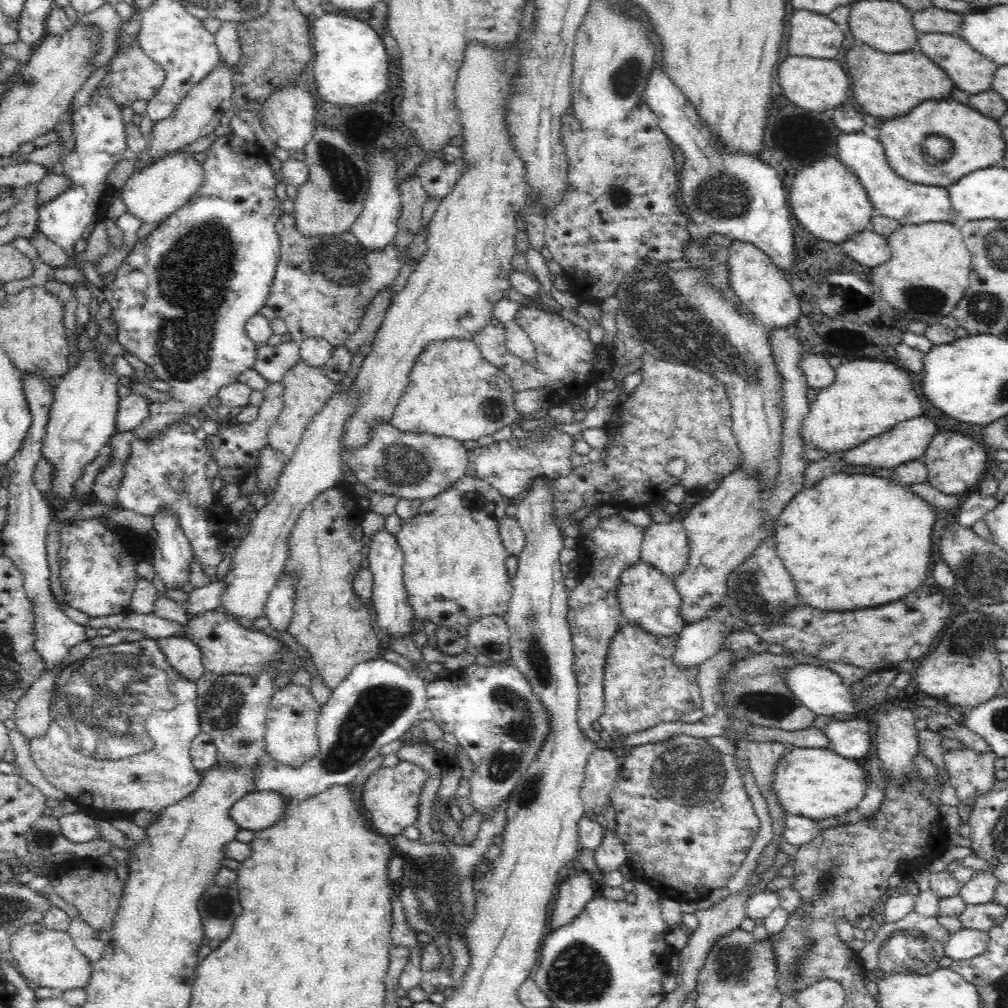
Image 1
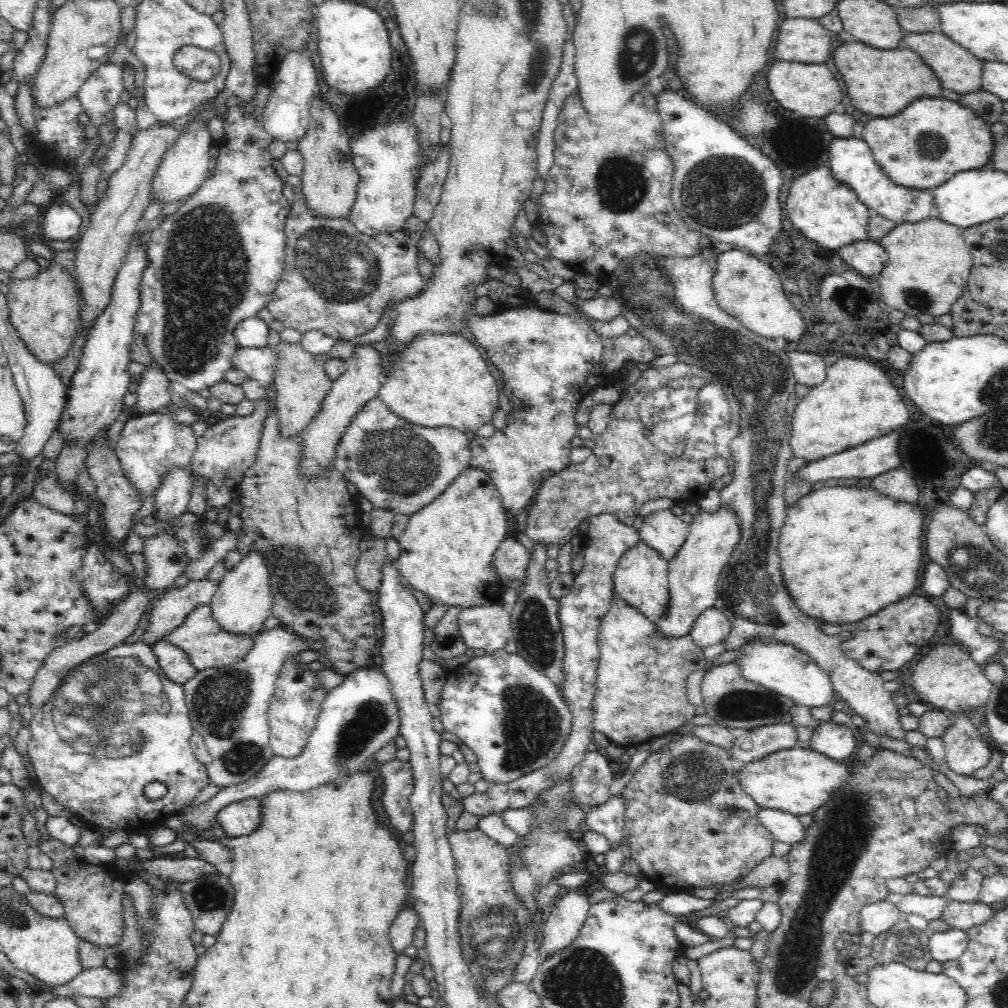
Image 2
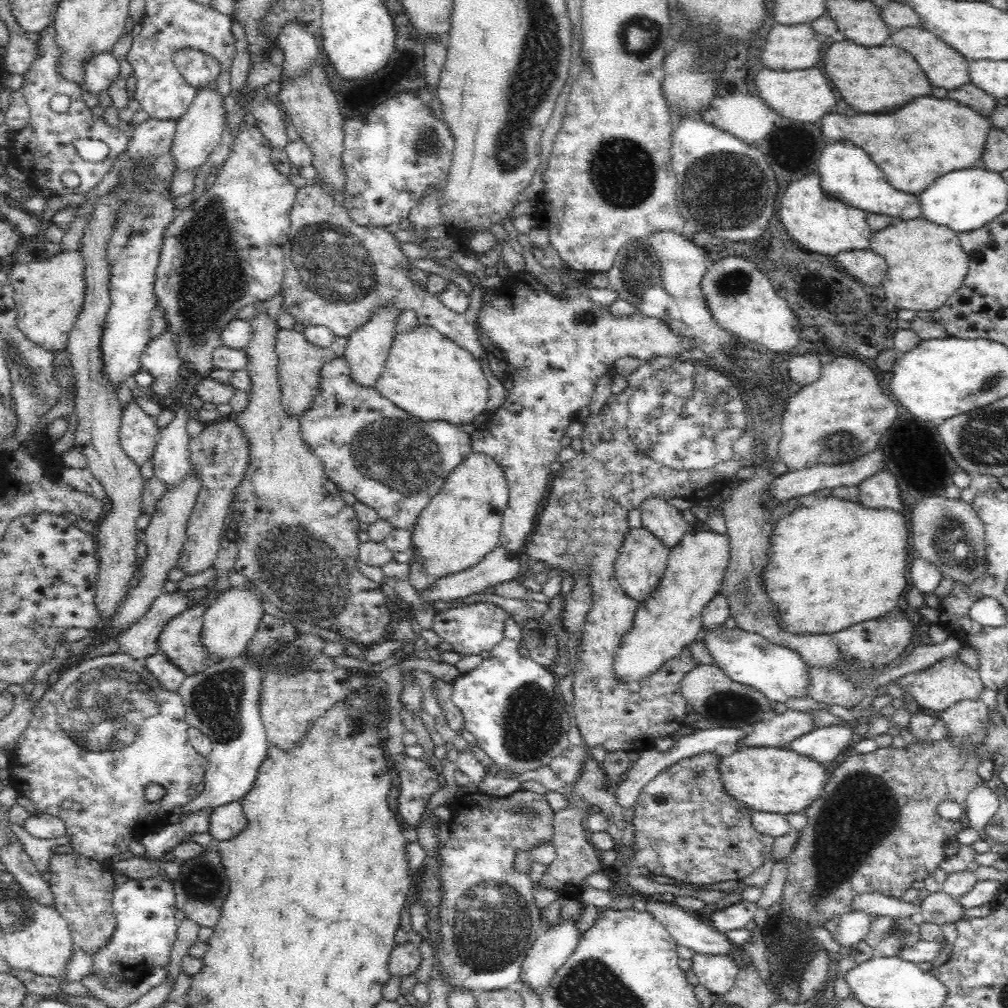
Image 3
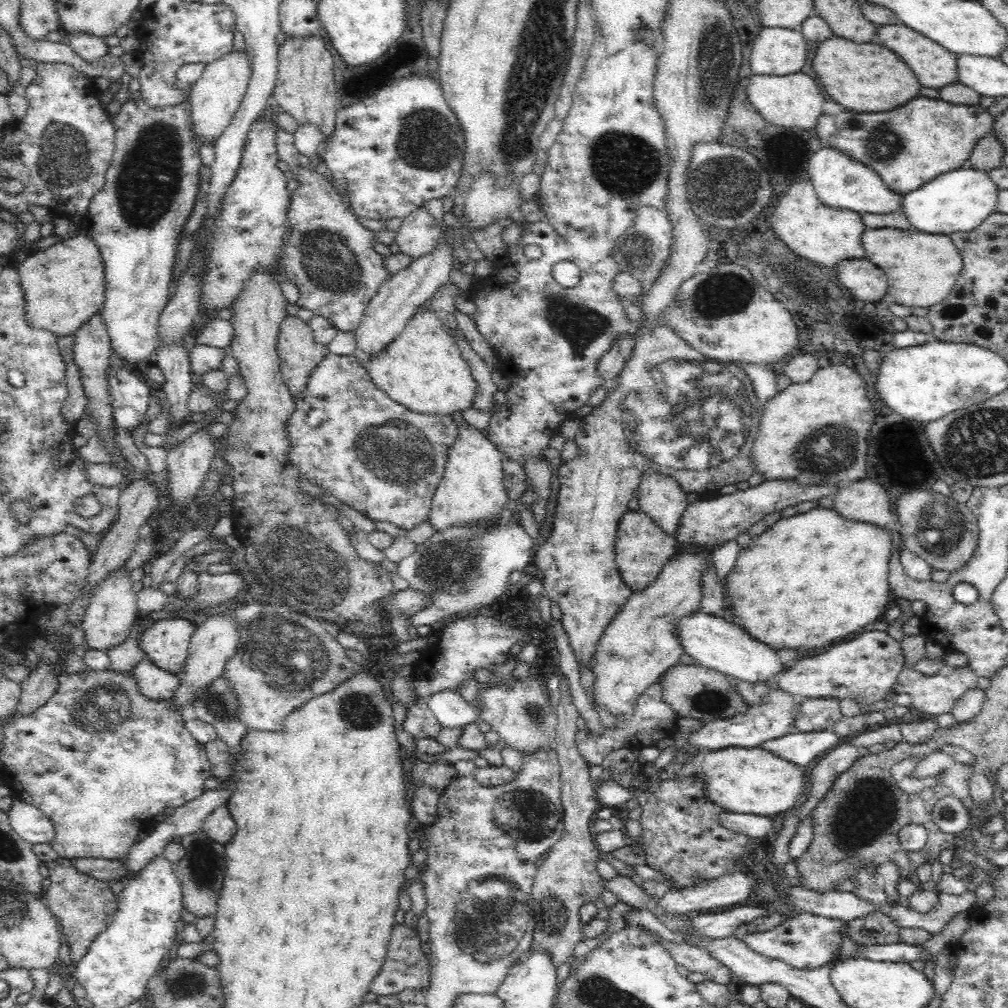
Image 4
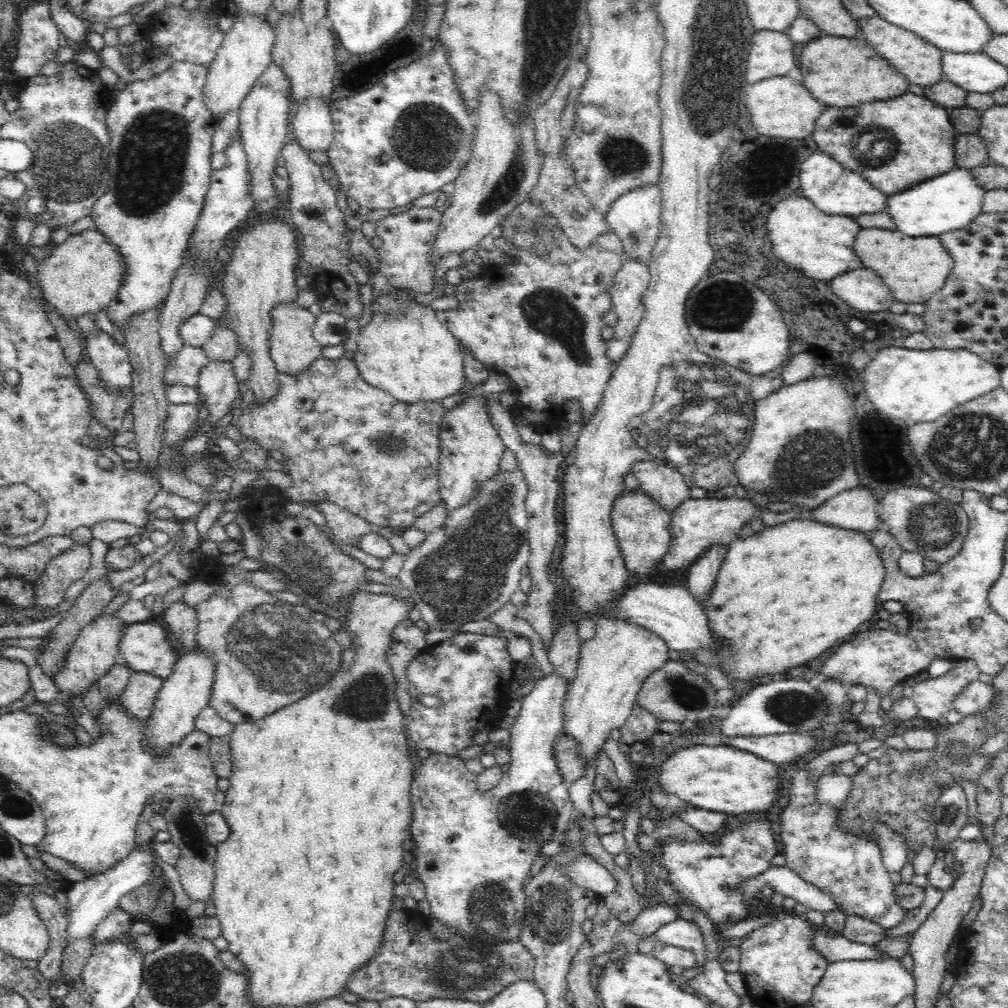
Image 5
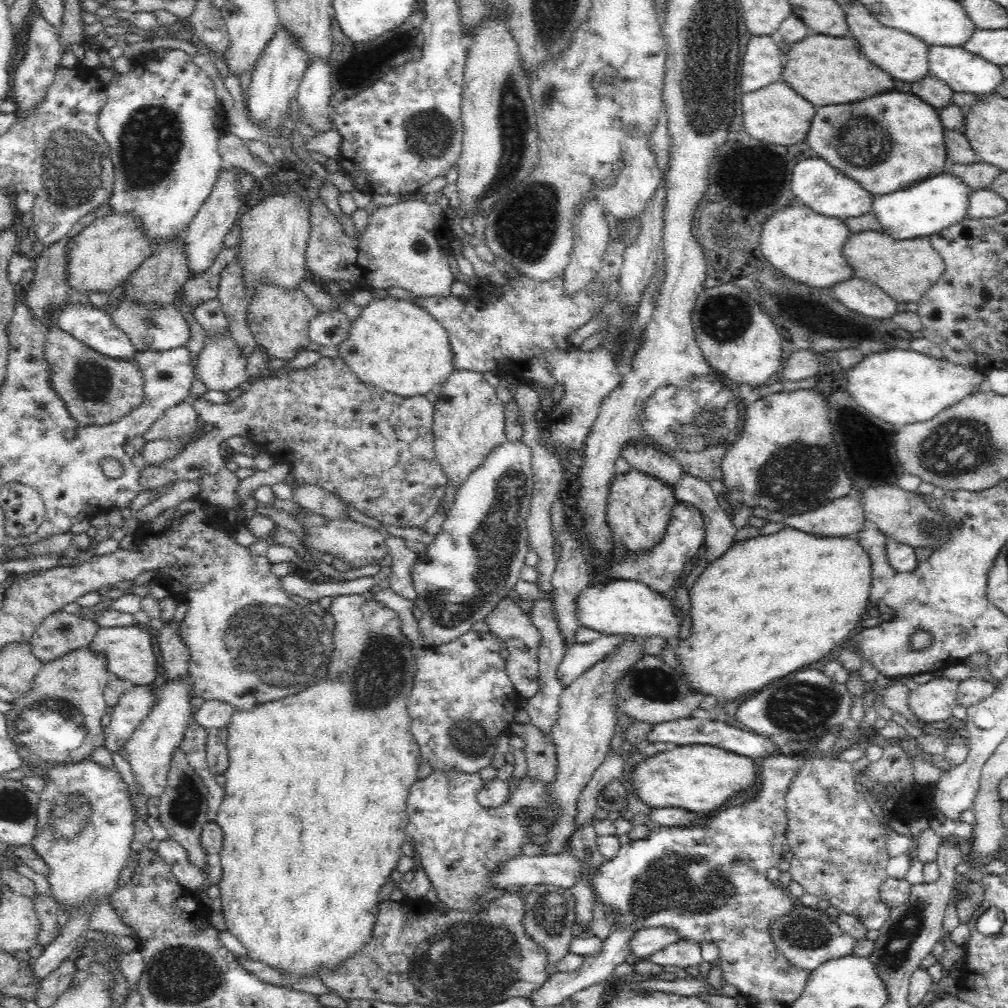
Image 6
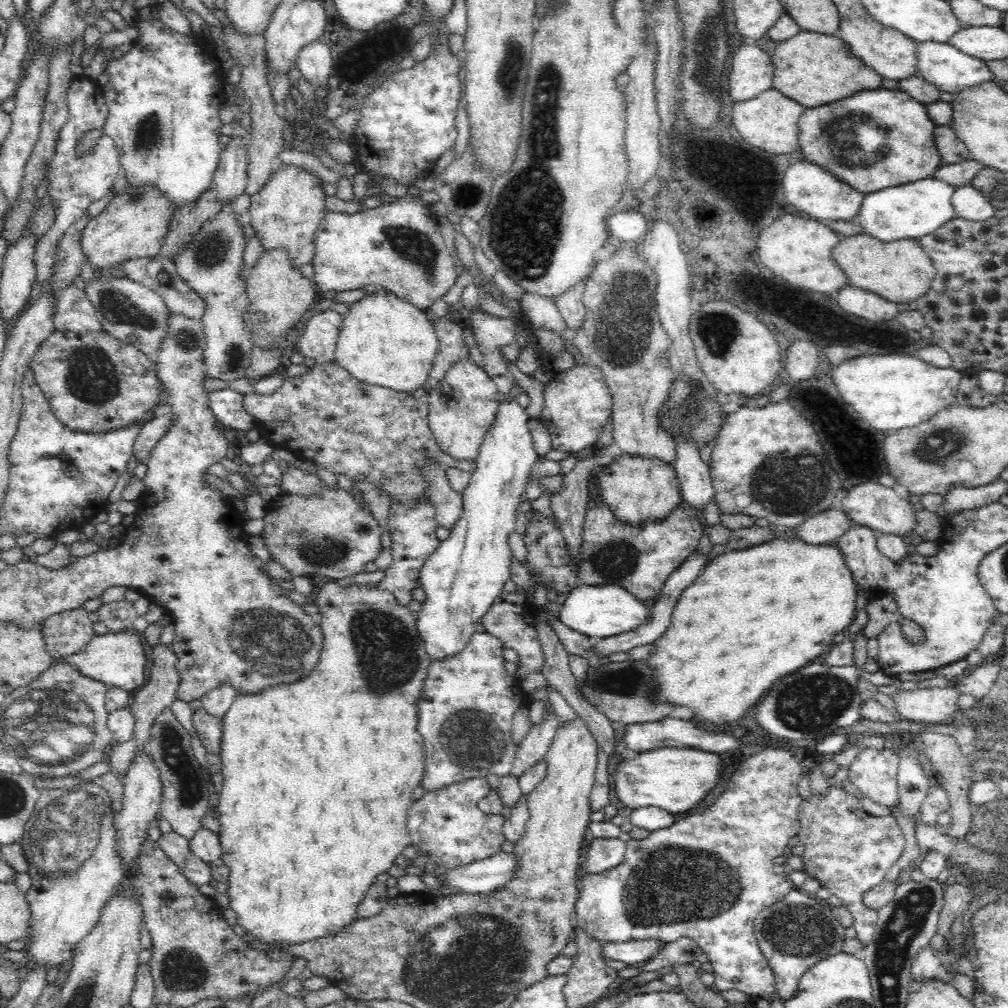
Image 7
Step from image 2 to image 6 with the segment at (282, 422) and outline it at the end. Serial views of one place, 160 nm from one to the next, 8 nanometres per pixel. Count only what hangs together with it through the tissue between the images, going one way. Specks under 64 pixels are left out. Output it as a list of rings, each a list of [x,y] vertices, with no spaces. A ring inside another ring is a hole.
[[[262,282],[255,288],[254,298],[247,306],[247,328],[250,329],[256,344],[260,344],[274,358],[285,360],[289,364],[299,352],[307,350],[306,348],[310,344],[309,324],[317,314],[318,311],[314,309],[312,301],[300,289],[282,289],[281,286]]]

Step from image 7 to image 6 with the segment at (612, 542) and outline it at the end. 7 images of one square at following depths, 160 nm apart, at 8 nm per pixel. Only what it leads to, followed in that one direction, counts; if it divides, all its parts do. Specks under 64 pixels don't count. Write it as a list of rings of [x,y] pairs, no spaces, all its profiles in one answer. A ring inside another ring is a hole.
[[[676,502],[674,505],[671,522],[666,528],[666,536],[650,550],[628,554],[620,560],[616,560],[612,566],[604,570],[606,576],[622,580],[643,582],[650,590],[669,593],[675,586],[680,572],[686,562],[695,561],[701,554],[705,542],[704,517],[698,508],[686,502]]]

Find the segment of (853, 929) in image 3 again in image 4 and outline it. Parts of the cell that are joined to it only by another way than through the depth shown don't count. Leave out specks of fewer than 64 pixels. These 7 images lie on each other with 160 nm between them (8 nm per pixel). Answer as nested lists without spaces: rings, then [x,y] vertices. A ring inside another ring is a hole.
[[[798,913],[785,917],[778,928],[772,928],[764,933],[748,932],[742,942],[754,953],[782,960],[793,968],[810,970],[824,966],[830,960],[838,959],[843,939],[850,937],[849,926],[850,922],[818,917],[811,913]],[[754,938],[762,938],[762,944],[750,944],[754,942]]]

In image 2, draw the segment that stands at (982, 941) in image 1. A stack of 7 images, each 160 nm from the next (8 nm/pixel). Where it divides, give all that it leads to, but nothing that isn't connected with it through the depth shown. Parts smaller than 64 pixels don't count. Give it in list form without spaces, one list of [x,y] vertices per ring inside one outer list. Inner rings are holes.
[[[951,928],[947,932],[931,932],[925,950],[929,951],[933,960],[946,962],[958,958],[970,946],[968,932]]]

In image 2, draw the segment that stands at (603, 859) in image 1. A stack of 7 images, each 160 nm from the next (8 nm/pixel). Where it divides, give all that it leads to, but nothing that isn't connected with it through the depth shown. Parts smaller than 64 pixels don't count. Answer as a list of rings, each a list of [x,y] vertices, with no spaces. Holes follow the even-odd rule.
[[[611,796],[600,806],[593,807],[586,817],[589,830],[608,839],[609,849],[620,849],[624,845],[624,799]]]

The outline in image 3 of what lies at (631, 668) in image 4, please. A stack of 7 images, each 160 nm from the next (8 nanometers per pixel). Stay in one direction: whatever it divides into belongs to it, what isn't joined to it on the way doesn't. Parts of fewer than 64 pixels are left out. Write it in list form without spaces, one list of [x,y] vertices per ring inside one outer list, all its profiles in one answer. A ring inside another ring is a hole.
[[[697,524],[682,538],[675,547],[669,550],[667,567],[662,580],[655,588],[650,598],[638,604],[633,625],[623,636],[621,646],[615,650],[614,672],[623,682],[638,681],[650,677],[666,663],[666,660],[680,654],[684,646],[690,646],[697,640],[702,631],[702,611],[716,595],[722,586],[723,576],[729,561],[730,537],[719,534]]]

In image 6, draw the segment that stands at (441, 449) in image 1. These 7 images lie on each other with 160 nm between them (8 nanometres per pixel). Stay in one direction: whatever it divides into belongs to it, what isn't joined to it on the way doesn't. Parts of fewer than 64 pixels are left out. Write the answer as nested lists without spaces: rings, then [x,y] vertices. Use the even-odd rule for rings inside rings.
[[[324,357],[306,368],[293,368],[285,371],[280,375],[271,375],[270,377],[255,378],[250,381],[242,391],[242,394],[234,401],[227,404],[213,404],[208,402],[202,397],[194,400],[194,410],[198,413],[200,424],[209,423],[213,425],[213,429],[206,433],[198,442],[188,445],[182,454],[178,454],[174,459],[169,459],[166,463],[152,467],[146,463],[141,470],[140,484],[144,490],[152,490],[153,488],[164,487],[169,482],[180,482],[182,480],[189,480],[200,488],[198,496],[202,501],[206,501],[214,506],[221,506],[221,508],[232,508],[238,498],[236,497],[236,487],[238,486],[238,478],[234,474],[227,473],[224,468],[225,442],[228,438],[239,436],[249,439],[257,447],[268,453],[274,463],[286,464],[290,466],[293,475],[292,486],[294,488],[301,487],[305,484],[316,485],[322,487],[325,491],[337,496],[346,506],[353,506],[358,512],[366,514],[380,520],[381,523],[406,528],[406,527],[419,527],[422,526],[436,511],[437,506],[440,504],[440,499],[444,496],[446,490],[446,476],[444,474],[441,464],[437,463],[437,455],[433,445],[434,430],[433,430],[433,416],[434,404],[427,400],[425,396],[414,396],[414,398],[400,398],[397,395],[383,391],[382,389],[371,385],[367,382],[362,382],[353,372],[350,367],[342,360],[342,357],[330,358]]]

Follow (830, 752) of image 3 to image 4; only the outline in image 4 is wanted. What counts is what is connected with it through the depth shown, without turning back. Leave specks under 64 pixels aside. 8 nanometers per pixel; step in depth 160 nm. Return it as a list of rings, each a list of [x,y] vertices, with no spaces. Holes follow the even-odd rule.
[[[832,729],[790,732],[783,737],[767,740],[762,746],[791,764],[807,768],[812,760],[819,759],[822,752],[834,748],[839,738],[840,735]]]

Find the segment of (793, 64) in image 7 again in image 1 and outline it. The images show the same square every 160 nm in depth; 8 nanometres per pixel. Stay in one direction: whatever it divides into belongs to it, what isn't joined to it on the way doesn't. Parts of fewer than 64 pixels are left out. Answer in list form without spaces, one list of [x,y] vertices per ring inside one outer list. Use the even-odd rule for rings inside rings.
[[[857,43],[856,50],[848,52],[850,64],[860,64],[862,56],[866,62],[864,72],[858,74],[856,82],[856,96],[858,102],[876,116],[886,114],[886,118],[898,118],[898,114],[906,114],[909,110],[918,106],[918,102],[924,102],[926,98],[950,98],[954,84],[950,78],[946,78],[946,72],[940,66],[934,66],[930,58],[926,58],[922,52],[902,52],[902,54],[882,54],[867,45]]]

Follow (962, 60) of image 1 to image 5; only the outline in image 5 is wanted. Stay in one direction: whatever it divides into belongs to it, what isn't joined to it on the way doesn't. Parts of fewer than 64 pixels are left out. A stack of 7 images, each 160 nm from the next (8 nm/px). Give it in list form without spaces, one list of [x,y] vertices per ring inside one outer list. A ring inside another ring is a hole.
[[[878,16],[876,20],[859,19],[860,34],[878,55],[886,58],[892,68],[896,68],[900,74],[904,74],[912,84],[918,84],[923,88],[934,86],[944,78],[941,69],[942,51],[936,46],[930,45],[925,39],[909,30],[891,25],[890,22]]]

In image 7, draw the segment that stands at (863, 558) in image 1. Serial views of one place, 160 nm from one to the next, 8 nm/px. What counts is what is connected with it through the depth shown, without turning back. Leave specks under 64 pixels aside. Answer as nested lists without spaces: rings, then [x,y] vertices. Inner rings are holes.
[[[780,536],[750,548],[727,549],[684,589],[668,632],[656,640],[656,650],[648,658],[658,680],[654,697],[659,702],[694,708],[704,722],[738,720],[750,702],[754,706],[780,676],[809,665],[812,658],[832,646],[836,634],[846,633],[856,616],[856,587],[851,568],[836,544],[811,545],[795,536]]]

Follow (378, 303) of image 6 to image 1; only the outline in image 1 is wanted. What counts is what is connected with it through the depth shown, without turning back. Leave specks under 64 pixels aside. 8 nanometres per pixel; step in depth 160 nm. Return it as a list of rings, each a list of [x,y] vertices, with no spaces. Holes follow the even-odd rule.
[[[446,339],[428,343],[411,368],[408,384],[391,420],[392,426],[400,432],[430,434],[460,442],[477,441],[481,437],[492,437],[503,427],[511,427],[515,421],[524,418],[515,408],[512,379],[488,362],[473,340]]]

